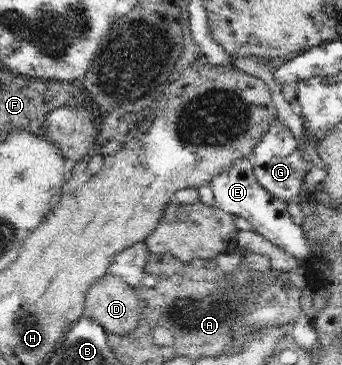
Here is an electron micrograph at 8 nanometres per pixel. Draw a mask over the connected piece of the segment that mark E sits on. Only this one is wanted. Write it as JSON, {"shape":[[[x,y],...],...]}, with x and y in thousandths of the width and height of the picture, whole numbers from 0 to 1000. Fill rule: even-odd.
{"shape":[[[725,430],[690,436],[678,458],[649,477],[632,479],[611,501],[629,542],[629,567],[681,595],[713,595],[731,614],[731,627],[769,644],[813,679],[848,690],[883,723],[901,723],[912,693],[912,674],[901,668],[892,638],[860,603],[839,573],[839,559],[807,542],[754,504],[743,449]]]}

